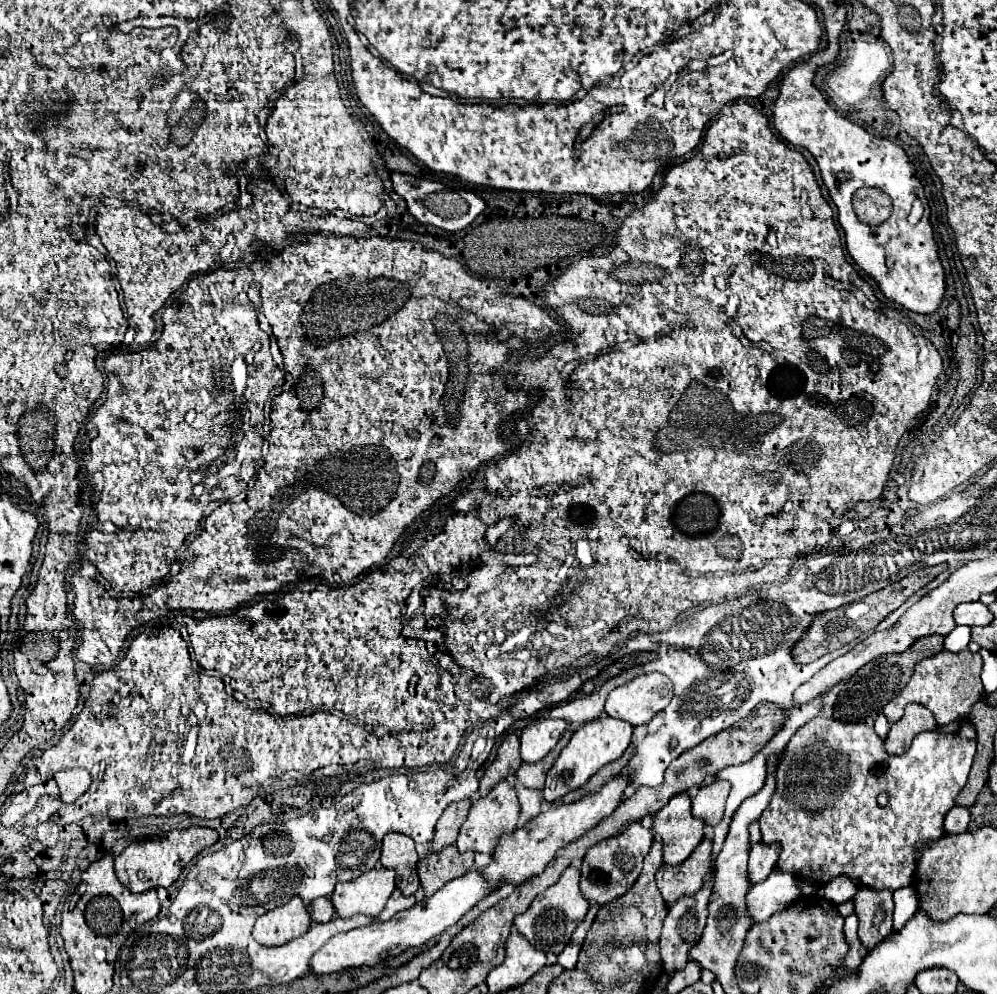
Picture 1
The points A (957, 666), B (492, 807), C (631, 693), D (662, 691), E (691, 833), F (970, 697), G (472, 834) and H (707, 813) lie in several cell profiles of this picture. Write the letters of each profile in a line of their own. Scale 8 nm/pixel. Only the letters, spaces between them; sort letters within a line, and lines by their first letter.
A F
B G
C D
E
H

